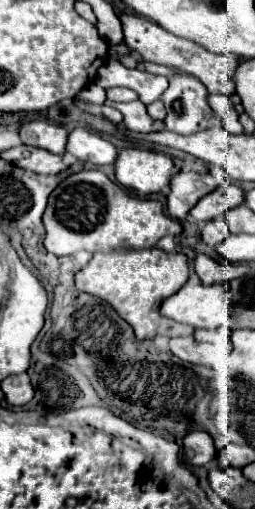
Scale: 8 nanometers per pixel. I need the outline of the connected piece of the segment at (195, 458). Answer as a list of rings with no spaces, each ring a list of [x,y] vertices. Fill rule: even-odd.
[[[206,431],[188,433],[182,441],[182,447],[184,447],[182,461],[186,465],[208,465],[216,455],[214,441]]]

